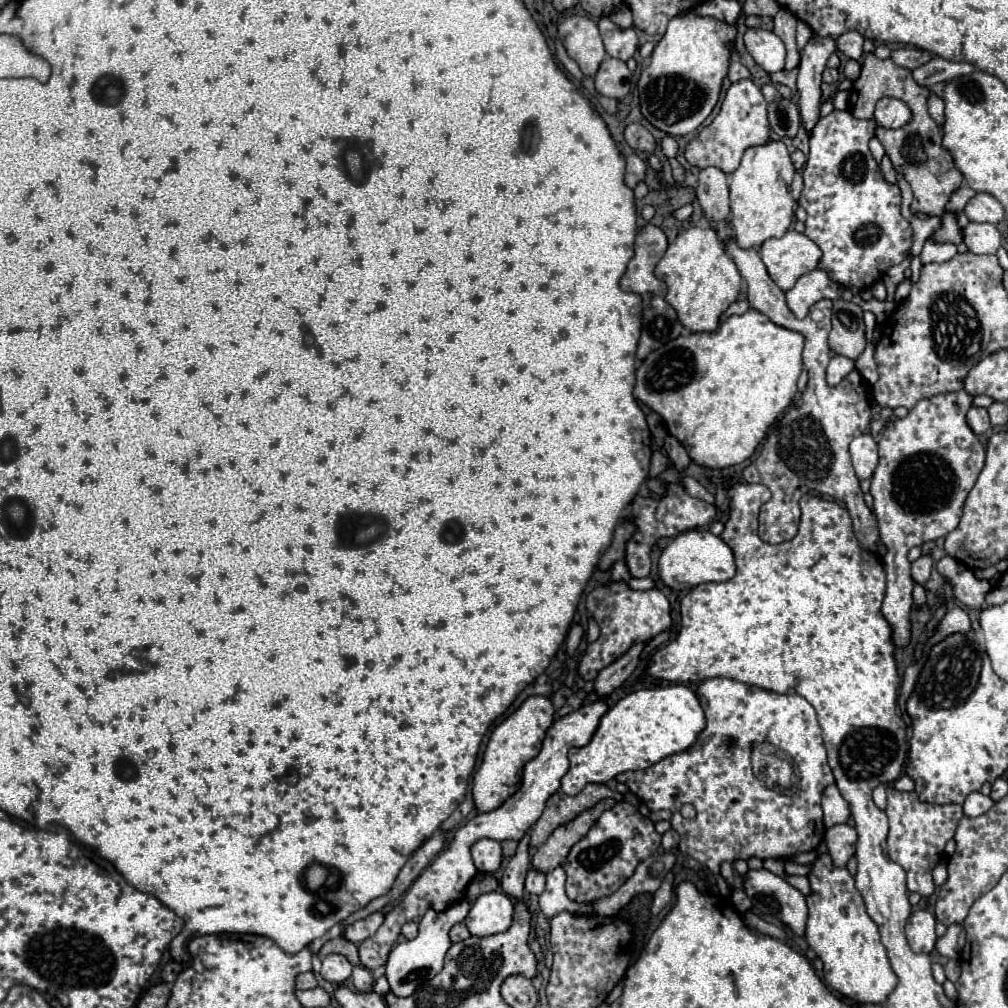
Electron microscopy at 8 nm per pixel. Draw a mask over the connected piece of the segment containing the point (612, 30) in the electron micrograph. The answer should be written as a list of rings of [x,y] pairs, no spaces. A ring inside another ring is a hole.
[[[603,17],[599,21],[599,31],[605,43],[605,51],[609,57],[627,61],[629,57],[633,57],[633,53],[639,47],[639,39],[637,39],[637,31],[633,27],[623,29],[617,27],[613,21],[609,21],[607,17]]]

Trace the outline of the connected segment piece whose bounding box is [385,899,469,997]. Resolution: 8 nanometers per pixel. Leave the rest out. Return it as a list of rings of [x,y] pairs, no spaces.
[[[463,899],[461,903],[453,905],[453,907],[447,907],[445,911],[441,913],[435,913],[435,911],[427,911],[425,917],[421,919],[419,923],[419,935],[411,941],[401,941],[397,943],[391,953],[389,953],[389,959],[385,963],[385,977],[389,981],[389,987],[391,987],[391,993],[397,995],[397,997],[409,997],[413,995],[413,991],[423,985],[425,981],[429,981],[431,977],[435,977],[441,969],[443,969],[443,959],[445,959],[445,953],[447,949],[451,947],[451,941],[449,941],[449,929],[463,921],[469,913],[469,903],[467,899]]]

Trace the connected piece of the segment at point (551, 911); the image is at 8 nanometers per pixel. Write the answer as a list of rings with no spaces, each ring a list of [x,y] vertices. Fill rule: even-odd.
[[[557,867],[547,873],[547,887],[539,895],[539,907],[545,913],[545,917],[553,917],[561,911],[571,911],[571,913],[581,913],[581,905],[569,901],[565,895],[565,871],[563,867]]]

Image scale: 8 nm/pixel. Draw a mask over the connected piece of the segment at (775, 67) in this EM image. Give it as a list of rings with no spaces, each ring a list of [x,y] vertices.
[[[749,28],[745,35],[745,49],[753,55],[757,65],[761,65],[769,75],[781,71],[785,65],[785,45],[773,31]]]

